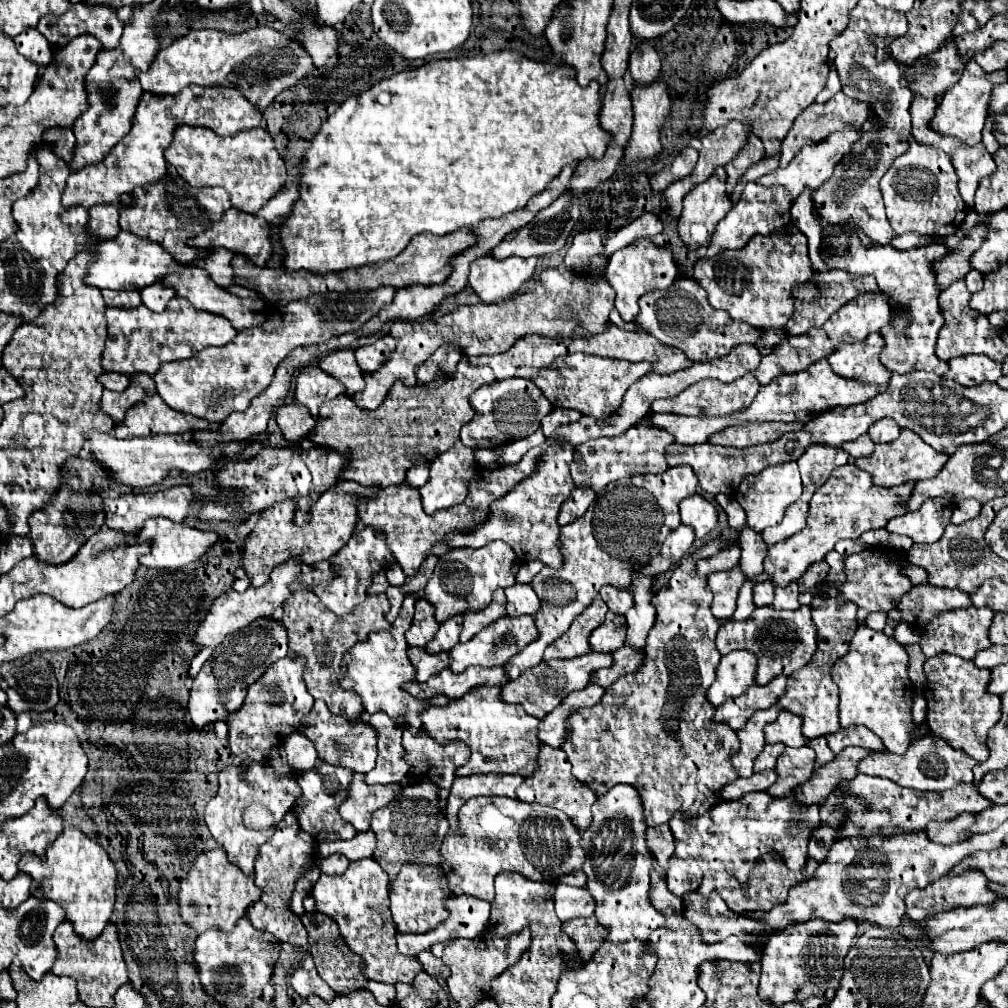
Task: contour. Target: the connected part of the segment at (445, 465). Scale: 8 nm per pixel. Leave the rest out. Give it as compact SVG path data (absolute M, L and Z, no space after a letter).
M461 440L437 456L435 462L431 462L431 476L427 484L419 488L425 512L431 514L461 504L467 496L467 486L475 468L473 450L465 448Z

